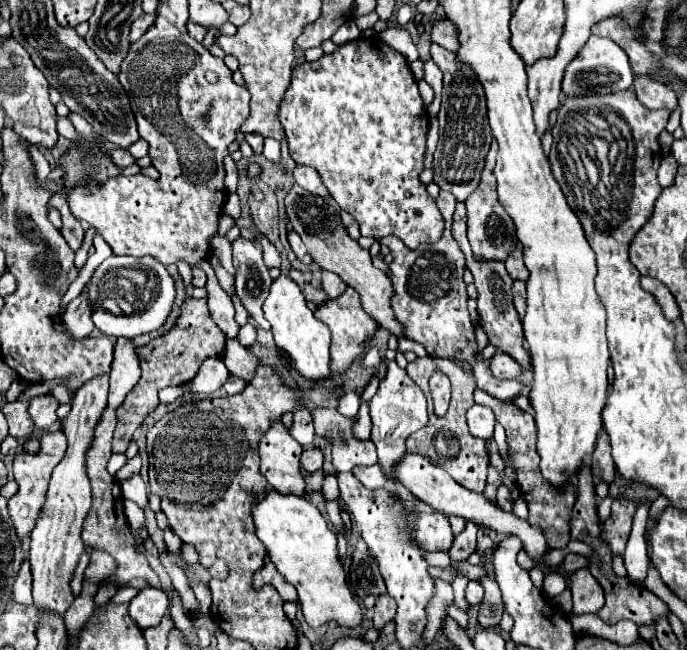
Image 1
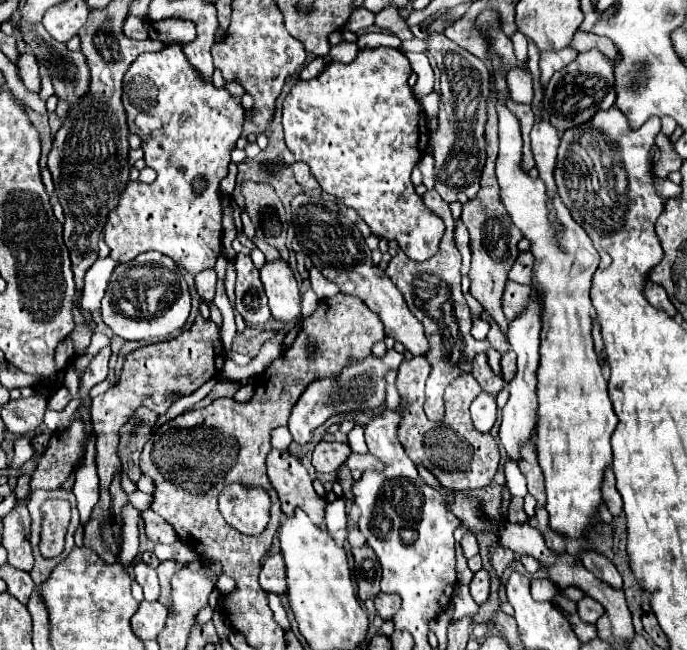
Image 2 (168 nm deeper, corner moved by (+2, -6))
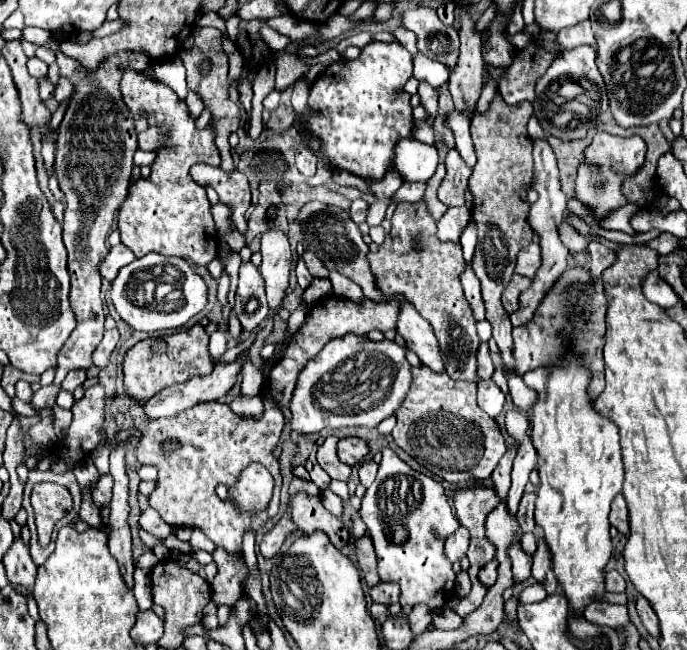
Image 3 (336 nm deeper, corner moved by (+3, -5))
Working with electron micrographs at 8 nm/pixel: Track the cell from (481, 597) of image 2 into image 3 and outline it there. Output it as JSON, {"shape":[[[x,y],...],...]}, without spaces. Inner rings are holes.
{"shape":[[[492,559],[488,561],[482,569],[480,569],[480,581],[486,585],[486,587],[492,587],[496,583],[496,577],[498,577],[498,561]]]}

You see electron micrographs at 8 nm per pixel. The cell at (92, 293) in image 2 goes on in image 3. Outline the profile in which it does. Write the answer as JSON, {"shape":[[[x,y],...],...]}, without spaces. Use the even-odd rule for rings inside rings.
{"shape":[[[116,245],[116,247],[112,247],[110,249],[110,253],[108,253],[108,257],[104,259],[104,263],[100,265],[100,275],[104,277],[104,279],[114,279],[116,275],[118,275],[118,271],[124,267],[124,265],[128,265],[128,263],[132,263],[136,257],[134,257],[134,253],[126,247],[126,245]]]}

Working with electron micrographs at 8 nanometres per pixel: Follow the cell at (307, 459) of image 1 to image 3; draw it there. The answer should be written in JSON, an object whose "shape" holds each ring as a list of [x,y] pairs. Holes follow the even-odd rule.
{"shape":[[[344,437],[338,441],[338,457],[346,463],[346,465],[356,465],[362,459],[366,459],[370,455],[370,447],[364,439],[358,437]]]}

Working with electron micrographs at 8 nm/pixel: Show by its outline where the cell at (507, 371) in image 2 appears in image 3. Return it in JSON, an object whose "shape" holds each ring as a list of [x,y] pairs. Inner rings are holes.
{"shape":[[[572,265],[568,267],[552,285],[552,289],[540,301],[534,317],[522,325],[514,327],[514,357],[516,357],[516,375],[524,375],[536,367],[548,365],[566,365],[570,357],[576,357],[584,367],[592,371],[592,381],[588,387],[588,397],[594,401],[604,389],[604,333],[606,333],[606,309],[608,299],[604,293],[602,281],[592,279],[590,271]]]}

